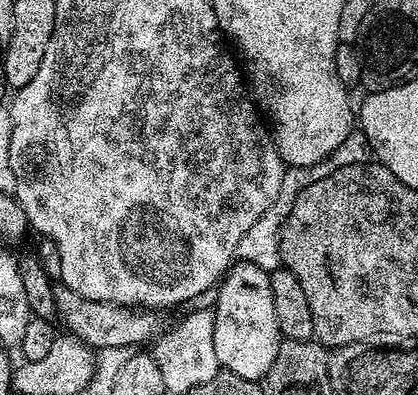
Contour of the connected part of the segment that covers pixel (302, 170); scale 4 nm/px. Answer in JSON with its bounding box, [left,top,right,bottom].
[236,128,373,272]

